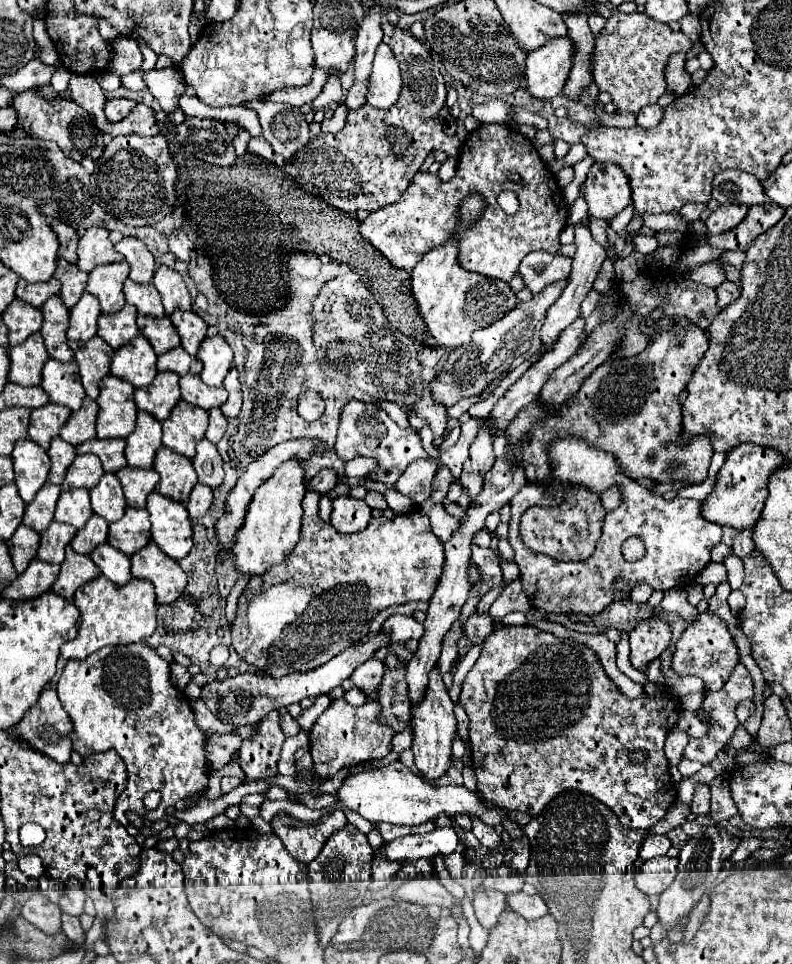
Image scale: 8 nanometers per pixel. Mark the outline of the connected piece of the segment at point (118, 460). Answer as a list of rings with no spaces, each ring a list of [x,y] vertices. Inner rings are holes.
[[[90,439],[80,445],[76,445],[76,453],[94,453],[100,457],[102,467],[106,473],[116,473],[120,467],[126,467],[126,457],[124,457],[124,439]]]

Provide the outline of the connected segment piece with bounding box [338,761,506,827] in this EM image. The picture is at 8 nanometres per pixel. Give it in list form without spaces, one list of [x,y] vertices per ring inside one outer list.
[[[392,761],[390,765],[386,765],[382,769],[370,769],[370,771],[360,771],[360,773],[350,775],[344,781],[344,785],[338,789],[338,797],[340,797],[342,805],[360,813],[370,823],[388,821],[394,825],[420,825],[420,823],[426,823],[426,821],[432,821],[434,817],[438,817],[438,813],[446,813],[448,817],[458,815],[458,813],[478,815],[484,823],[488,823],[492,827],[506,821],[504,811],[486,809],[480,803],[480,797],[476,793],[468,791],[466,787],[462,787],[462,785],[448,785],[448,787],[428,785],[420,775],[412,773],[400,761]]]

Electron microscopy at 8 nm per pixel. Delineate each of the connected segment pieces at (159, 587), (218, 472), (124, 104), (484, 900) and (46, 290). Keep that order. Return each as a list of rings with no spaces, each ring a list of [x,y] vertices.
[[[148,543],[144,549],[130,557],[132,575],[138,579],[146,579],[156,589],[158,603],[176,601],[186,589],[186,573],[174,559],[168,559],[156,543]]]
[[[202,439],[196,445],[196,457],[192,459],[194,469],[198,473],[198,483],[208,485],[208,487],[218,487],[224,479],[224,469],[222,469],[222,459],[220,453],[216,451],[216,445],[210,443],[208,439]]]
[[[112,99],[106,103],[106,117],[124,119],[134,107],[136,107],[136,101],[132,101],[132,99]]]
[[[476,889],[474,891],[474,911],[476,911],[476,919],[484,929],[492,929],[498,921],[498,915],[506,909],[506,897],[500,891],[482,891]]]
[[[20,279],[16,287],[16,297],[30,303],[32,307],[42,307],[44,301],[52,295],[58,295],[58,291],[60,291],[60,281],[56,279],[50,279],[46,283],[28,283]]]

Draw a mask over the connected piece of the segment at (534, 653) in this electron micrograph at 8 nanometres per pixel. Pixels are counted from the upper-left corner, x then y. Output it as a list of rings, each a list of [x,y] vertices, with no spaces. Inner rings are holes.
[[[508,625],[504,629],[492,631],[486,637],[486,641],[482,643],[480,657],[476,659],[470,673],[466,675],[466,679],[462,683],[462,691],[460,691],[460,705],[464,707],[464,711],[470,719],[470,743],[472,743],[470,745],[470,757],[472,757],[474,773],[478,777],[478,795],[494,801],[496,805],[502,805],[504,809],[516,809],[516,811],[522,811],[522,813],[536,817],[560,793],[578,791],[578,793],[586,793],[586,795],[598,799],[600,803],[604,803],[606,807],[610,807],[624,827],[650,829],[652,825],[656,825],[664,817],[666,809],[676,801],[676,787],[674,787],[672,777],[668,773],[668,761],[664,755],[666,735],[668,735],[668,731],[672,731],[676,727],[678,715],[682,711],[682,703],[676,703],[676,701],[678,699],[672,697],[670,691],[666,691],[664,695],[656,695],[656,697],[642,695],[638,699],[630,699],[630,697],[622,695],[616,689],[616,685],[606,677],[600,659],[586,645],[582,645],[578,641],[558,639],[552,633],[546,633],[546,631],[540,631],[536,627],[528,627],[528,625],[524,625],[524,627]],[[636,749],[642,749],[646,753],[646,761],[642,765],[630,761],[630,755]]]

